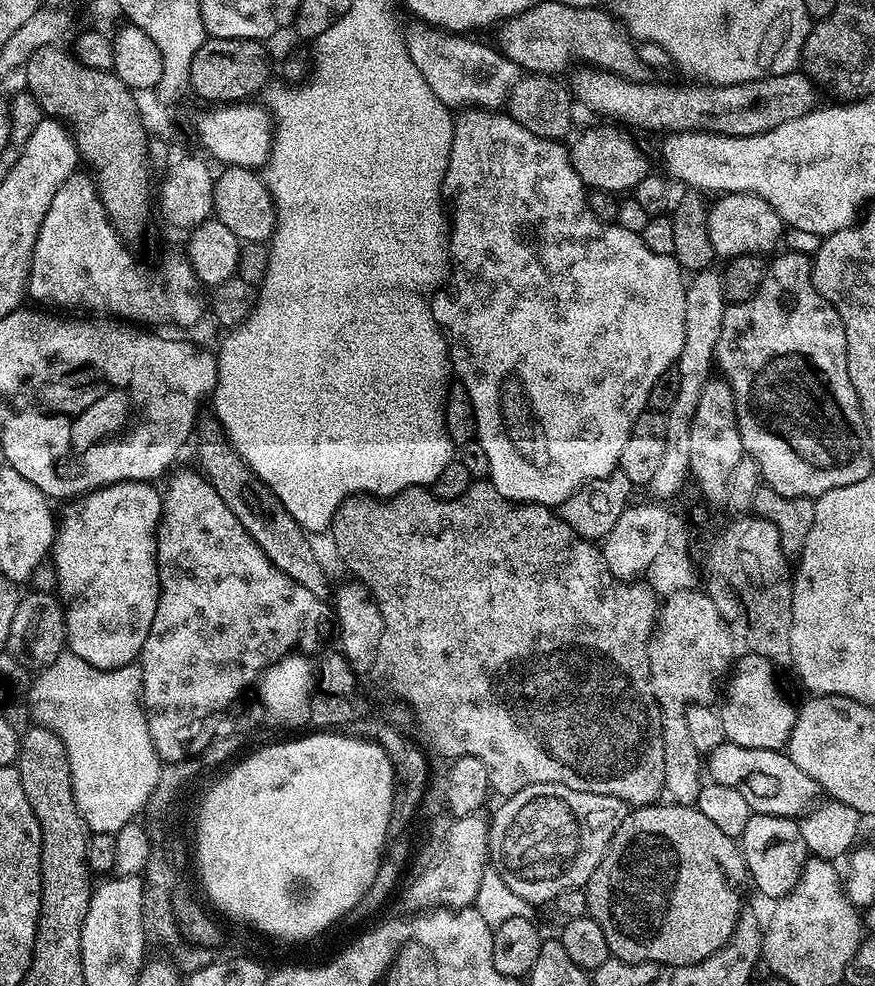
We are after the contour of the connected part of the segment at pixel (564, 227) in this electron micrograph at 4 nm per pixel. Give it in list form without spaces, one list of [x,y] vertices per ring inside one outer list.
[[[472,106],[457,116],[460,117],[457,120],[455,117],[451,125],[452,145],[444,175],[444,192],[450,201],[448,251],[452,265],[446,284],[448,296],[437,294],[432,297],[432,313],[448,337],[451,371],[470,394],[470,402],[474,402],[476,439],[490,457],[491,484],[507,500],[558,506],[583,484],[606,478],[619,469],[622,446],[626,446],[626,438],[630,438],[636,419],[648,408],[651,387],[682,354],[686,338],[686,276],[675,256],[646,250],[646,242],[642,242],[640,233],[626,230],[617,223],[603,224],[589,210],[588,192],[574,170],[571,151],[561,141],[547,140],[530,133],[500,110]]]

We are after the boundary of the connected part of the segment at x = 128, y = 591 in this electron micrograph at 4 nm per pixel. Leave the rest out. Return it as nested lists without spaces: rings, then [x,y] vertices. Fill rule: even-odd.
[[[122,480],[72,498],[58,512],[50,563],[56,571],[55,595],[64,611],[67,651],[95,668],[121,668],[139,657],[158,610],[156,527],[160,525],[159,487],[143,480]]]

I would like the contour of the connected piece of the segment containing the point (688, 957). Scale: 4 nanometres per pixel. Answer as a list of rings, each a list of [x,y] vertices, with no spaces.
[[[657,802],[654,804],[645,804],[636,806],[629,811],[628,816],[618,826],[617,832],[609,842],[608,849],[597,868],[583,889],[588,903],[588,915],[598,926],[602,926],[602,935],[606,937],[606,946],[610,946],[613,956],[626,962],[654,962],[661,966],[677,968],[678,966],[690,966],[691,964],[700,964],[710,954],[714,954],[724,944],[727,944],[732,936],[732,931],[736,929],[736,924],[740,921],[742,905],[740,905],[740,887],[746,884],[746,869],[744,866],[744,855],[740,853],[740,845],[735,839],[722,834],[718,827],[714,826],[702,814],[696,806],[686,804],[673,804],[671,802]]]

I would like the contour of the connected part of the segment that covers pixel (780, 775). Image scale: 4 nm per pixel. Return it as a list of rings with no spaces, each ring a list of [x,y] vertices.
[[[731,742],[719,744],[714,751],[707,753],[706,772],[711,783],[738,790],[756,814],[796,818],[809,811],[821,795],[818,782],[814,782],[810,774],[798,770],[787,751],[775,748],[747,748]]]

